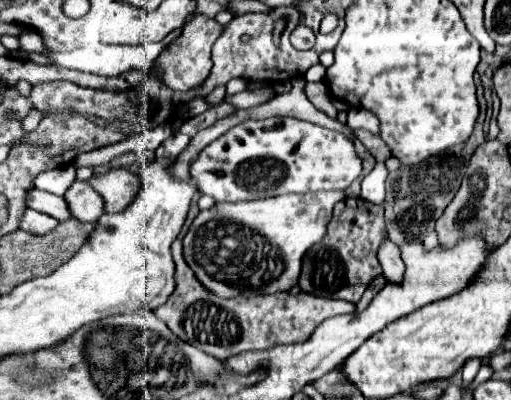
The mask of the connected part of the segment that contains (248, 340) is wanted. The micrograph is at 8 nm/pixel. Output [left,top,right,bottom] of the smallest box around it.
[155,238,355,358]

